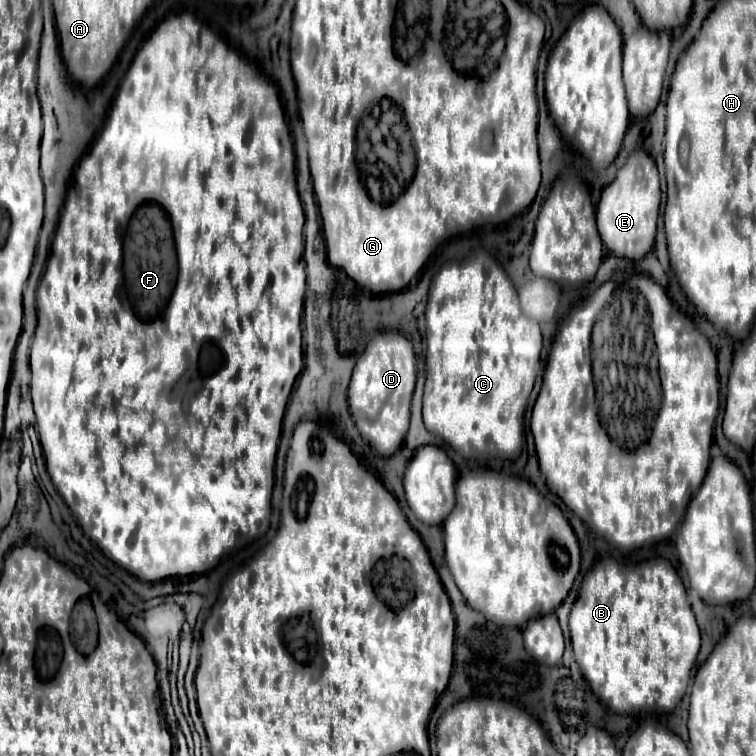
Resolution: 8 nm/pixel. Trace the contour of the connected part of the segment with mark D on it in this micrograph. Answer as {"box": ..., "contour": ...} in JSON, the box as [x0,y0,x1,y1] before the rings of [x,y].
{"box":[349,332,415,456],"contour":[[[379,332],[355,364],[349,384],[349,410],[359,434],[381,454],[393,456],[409,430],[411,396],[415,390],[415,352],[401,332]]]}

